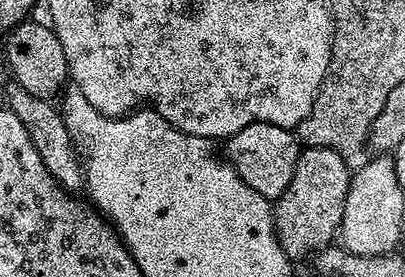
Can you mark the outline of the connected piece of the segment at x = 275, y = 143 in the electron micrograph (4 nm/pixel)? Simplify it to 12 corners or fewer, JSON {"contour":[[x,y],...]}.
{"contour":[[254,121],[226,138],[226,160],[268,199],[293,179],[301,142]]}

